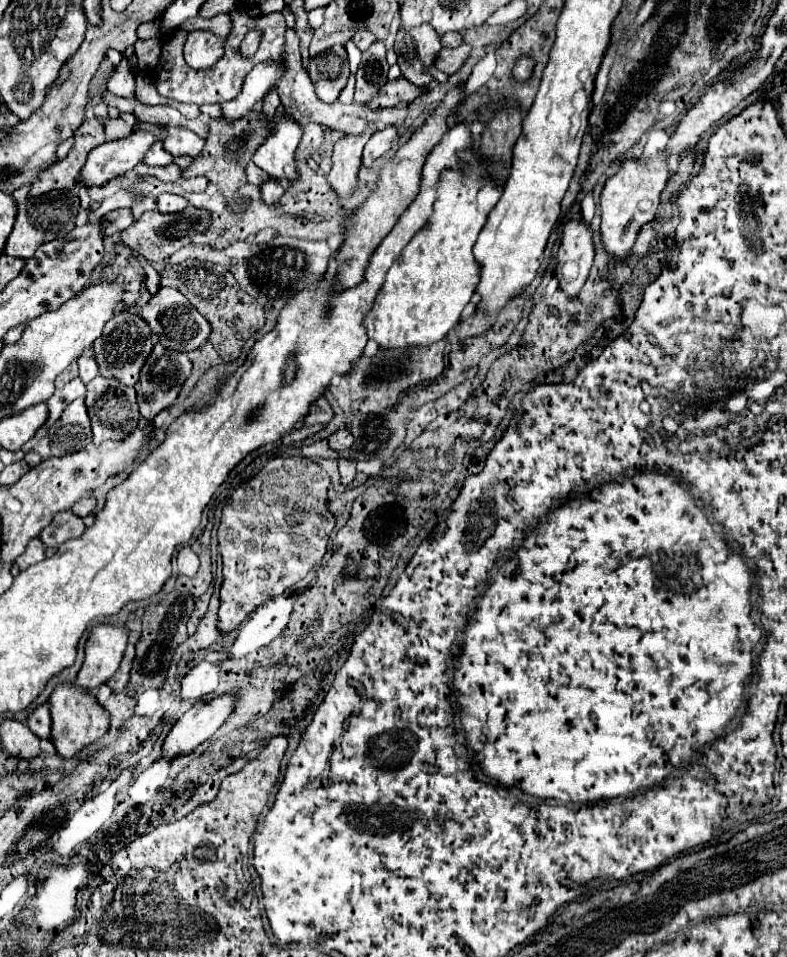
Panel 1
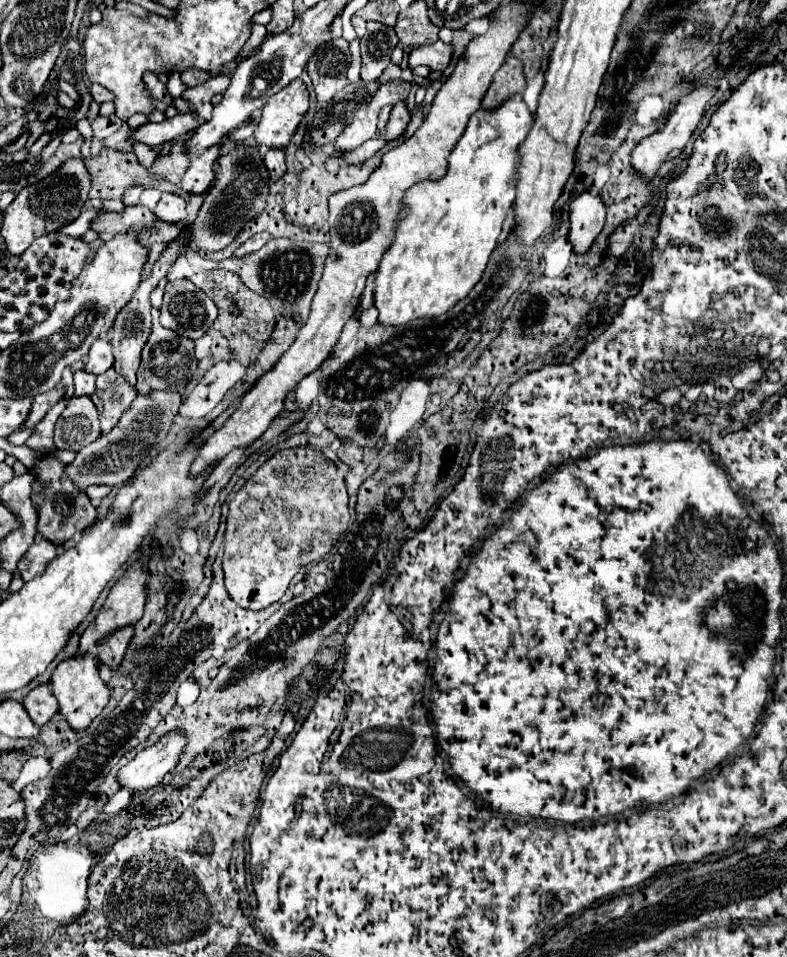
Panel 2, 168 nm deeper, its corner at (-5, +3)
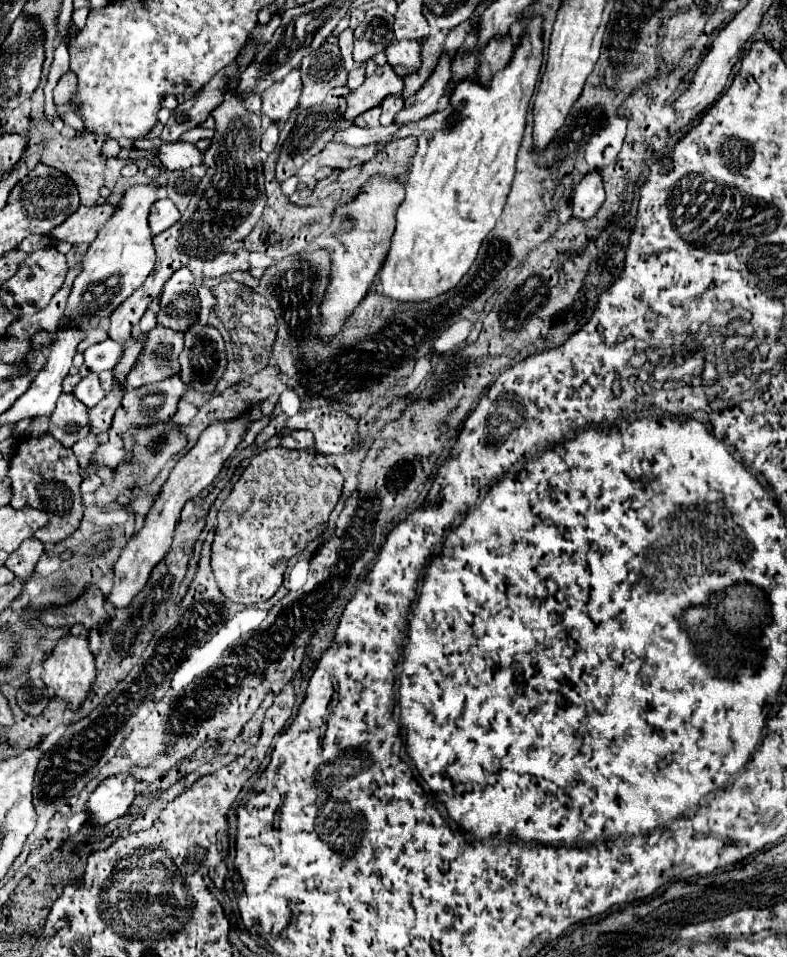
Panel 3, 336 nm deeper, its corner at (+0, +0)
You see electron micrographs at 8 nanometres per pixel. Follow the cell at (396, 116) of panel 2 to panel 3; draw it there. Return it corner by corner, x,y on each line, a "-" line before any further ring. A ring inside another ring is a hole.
391,94
391,96
385,96
383,102
381,102
381,108
383,108
383,114
381,114
381,124
383,126
389,126
395,118
395,114
403,108
403,96
401,94

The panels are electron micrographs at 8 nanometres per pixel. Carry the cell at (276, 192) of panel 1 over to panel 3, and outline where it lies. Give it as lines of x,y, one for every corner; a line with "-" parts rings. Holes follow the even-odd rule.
271,122
271,124
267,126
267,130
263,132
263,138
261,138
261,148
263,148
267,154
271,154
271,152
275,150
277,136
279,136
279,124

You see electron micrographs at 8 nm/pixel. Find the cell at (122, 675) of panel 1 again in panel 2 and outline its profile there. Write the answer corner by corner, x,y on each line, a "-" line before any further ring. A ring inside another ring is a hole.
124,627
118,633
112,633
104,643
100,643
94,649
94,653
98,655
98,661
102,665
108,665
112,671
116,671
124,659
124,653
126,653
132,637
134,637
134,627

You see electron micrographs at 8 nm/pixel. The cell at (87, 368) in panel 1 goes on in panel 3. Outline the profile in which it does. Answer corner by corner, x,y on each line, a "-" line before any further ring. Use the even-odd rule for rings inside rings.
107,338
105,342
93,344
83,352
87,368
95,374
99,374
103,370
113,370
117,366
121,354
123,354
123,346
111,338

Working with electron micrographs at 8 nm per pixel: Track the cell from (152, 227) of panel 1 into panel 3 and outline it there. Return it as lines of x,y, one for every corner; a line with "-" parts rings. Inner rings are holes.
101,204
101,206
79,206
79,210
75,214
71,214
71,218
67,218
67,222
55,226
49,236
53,236
55,240
63,240
69,244
91,244
95,240
95,234
99,232
99,228
103,226
103,222
107,222
107,218
111,216
111,210
115,206
111,204

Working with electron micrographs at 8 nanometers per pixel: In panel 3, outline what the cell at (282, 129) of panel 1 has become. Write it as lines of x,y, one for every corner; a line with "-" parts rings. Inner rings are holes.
293,68
281,82
275,82
261,94
263,98
261,112
269,116
271,122
283,122
297,108
299,94
301,94
299,68

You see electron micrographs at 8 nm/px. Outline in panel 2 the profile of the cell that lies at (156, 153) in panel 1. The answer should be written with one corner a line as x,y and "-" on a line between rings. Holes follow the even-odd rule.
136,143
136,145
134,145
134,153
136,153
138,161
140,161
144,167
152,167
152,163
154,163
154,159
156,159
156,155
158,155
152,147
144,147
142,143

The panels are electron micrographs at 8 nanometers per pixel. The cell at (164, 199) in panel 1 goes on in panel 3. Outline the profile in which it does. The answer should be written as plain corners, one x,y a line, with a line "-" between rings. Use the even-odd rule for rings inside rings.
161,198
151,206
151,214
149,214
149,228
153,234
159,234
163,230
167,230
169,226
173,226
179,220
179,210
175,208
175,204
169,198

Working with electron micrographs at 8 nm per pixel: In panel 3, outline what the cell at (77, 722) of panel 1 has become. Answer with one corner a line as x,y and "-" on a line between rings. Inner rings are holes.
67,634
65,638
61,638
55,644
53,652
45,658
43,668
45,670
41,674
41,680
49,688
53,688
55,696
69,700
73,708
79,708
83,704
83,700
87,700
91,684
95,682
95,660
93,660
93,654
89,650
89,642
87,642
85,634
79,634
79,636

